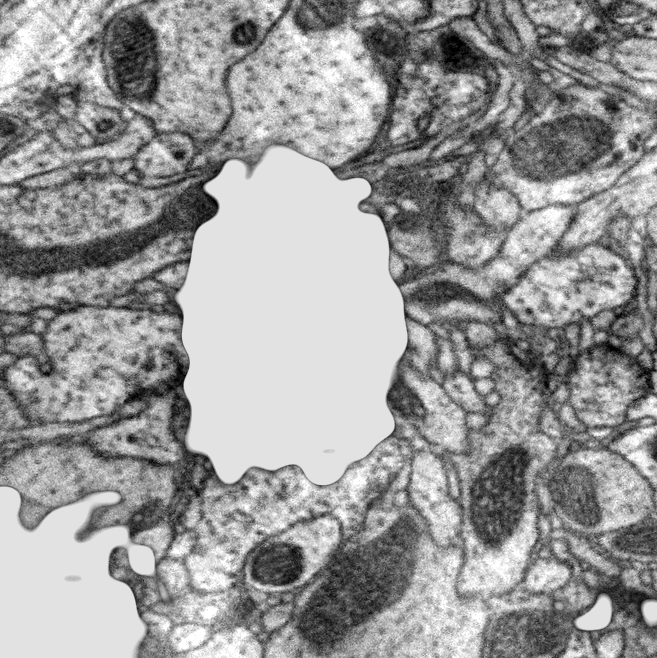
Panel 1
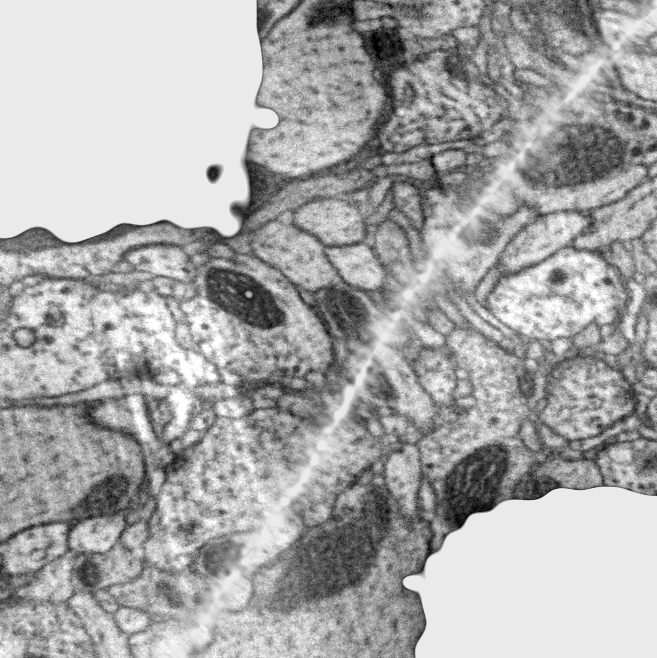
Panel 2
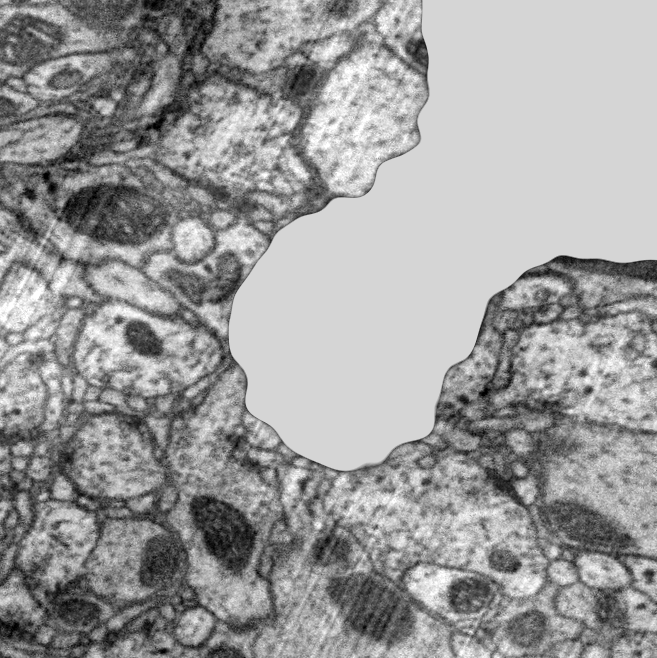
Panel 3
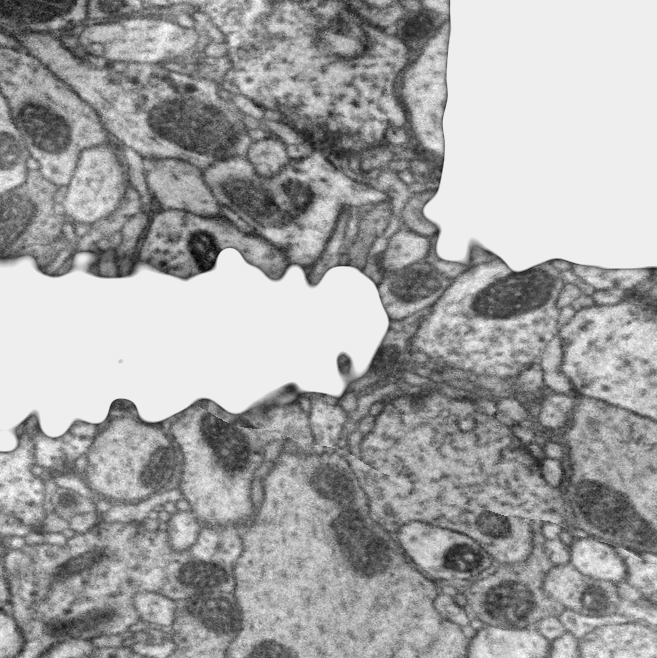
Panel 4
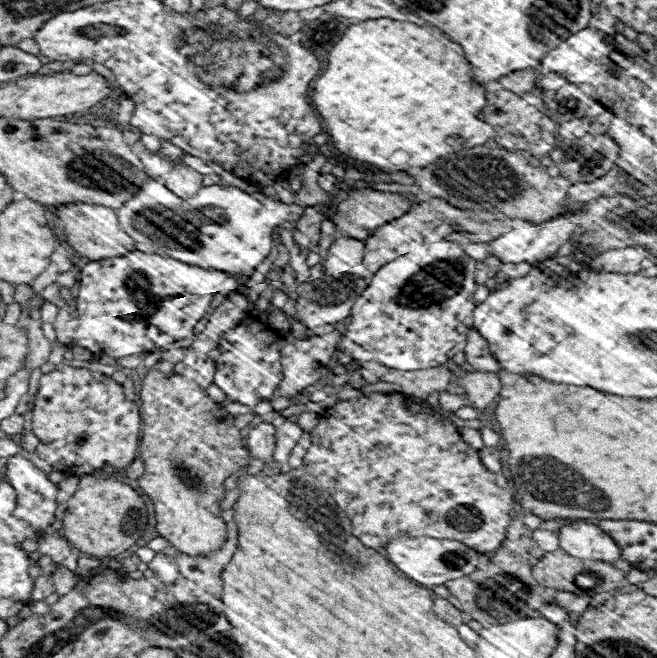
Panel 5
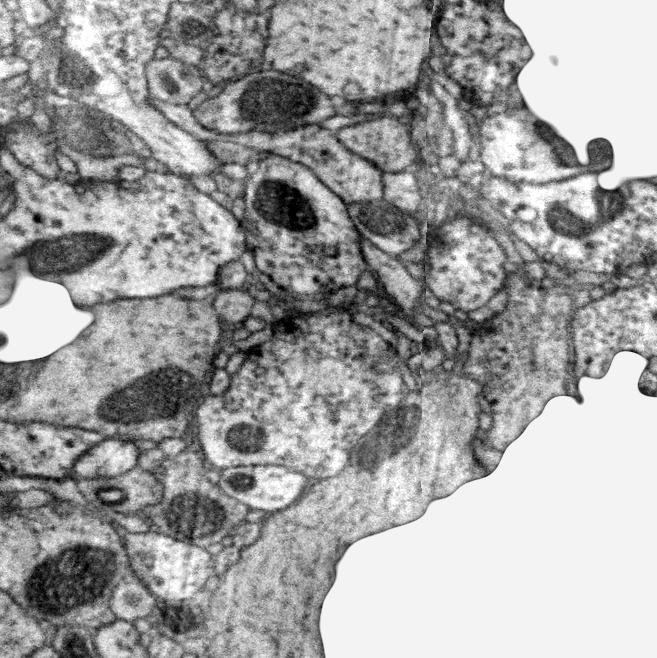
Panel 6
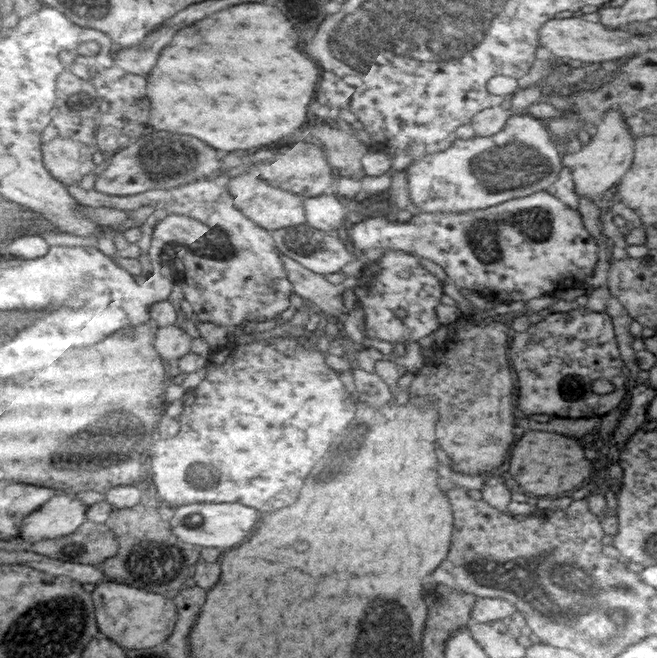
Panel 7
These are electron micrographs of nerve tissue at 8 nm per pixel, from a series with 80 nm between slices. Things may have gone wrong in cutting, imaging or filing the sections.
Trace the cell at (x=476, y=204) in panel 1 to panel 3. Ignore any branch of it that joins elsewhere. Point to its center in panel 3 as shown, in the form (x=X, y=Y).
(x=192, y=240)

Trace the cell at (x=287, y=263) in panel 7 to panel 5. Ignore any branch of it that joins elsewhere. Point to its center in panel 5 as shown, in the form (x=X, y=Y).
(x=304, y=362)

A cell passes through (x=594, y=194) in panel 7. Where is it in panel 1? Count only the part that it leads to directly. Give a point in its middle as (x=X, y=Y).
(x=454, y=296)

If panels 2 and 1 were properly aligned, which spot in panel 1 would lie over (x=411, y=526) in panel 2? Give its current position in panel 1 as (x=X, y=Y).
(x=441, y=530)

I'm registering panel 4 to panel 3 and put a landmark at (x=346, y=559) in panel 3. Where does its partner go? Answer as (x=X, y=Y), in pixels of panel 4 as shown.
(x=340, y=498)

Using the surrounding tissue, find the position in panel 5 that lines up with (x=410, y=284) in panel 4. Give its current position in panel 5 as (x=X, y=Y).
(x=321, y=294)

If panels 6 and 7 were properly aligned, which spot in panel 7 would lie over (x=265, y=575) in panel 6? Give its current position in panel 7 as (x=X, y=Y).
(x=234, y=610)

